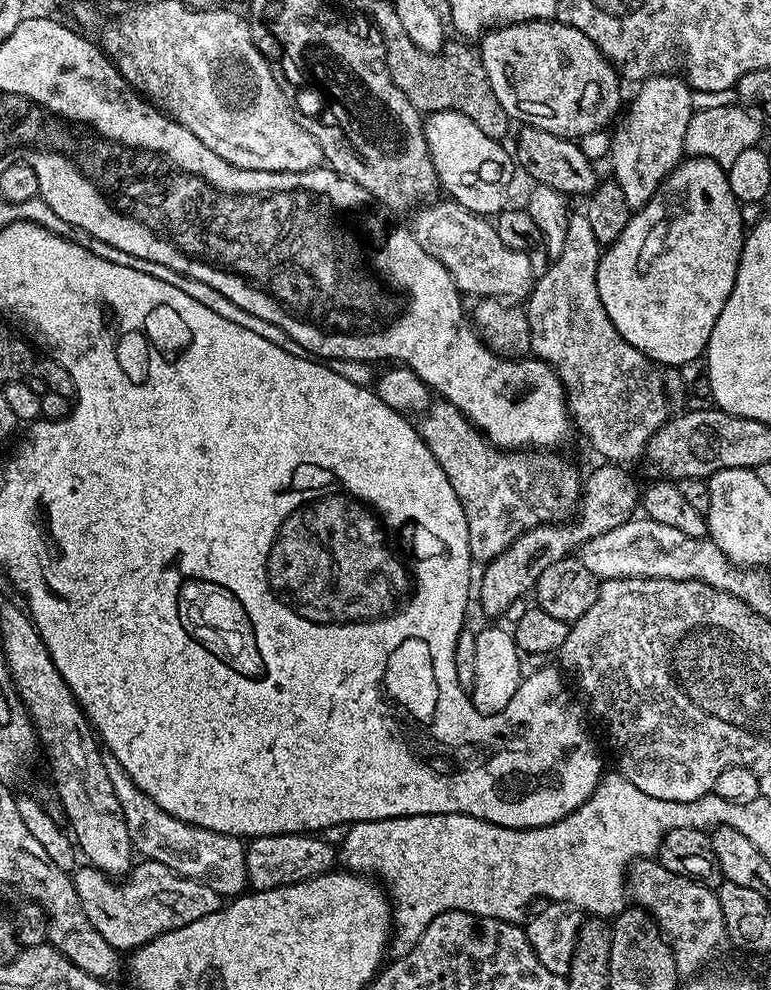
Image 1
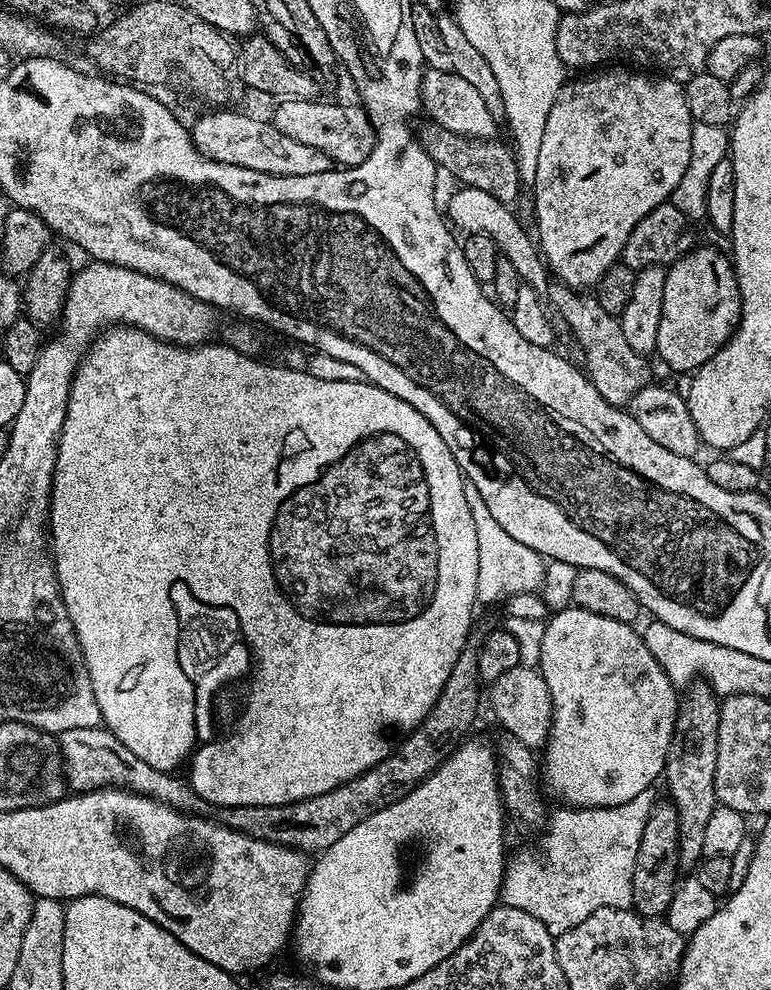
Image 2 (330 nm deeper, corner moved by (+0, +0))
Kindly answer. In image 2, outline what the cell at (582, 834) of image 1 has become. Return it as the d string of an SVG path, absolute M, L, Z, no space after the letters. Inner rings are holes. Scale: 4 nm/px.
M647 788L630 802L609 808L560 806L543 825L540 848L520 848L507 857L500 887L502 903L534 914L554 938L590 918L594 910L632 908L632 867L646 818L658 800L654 793Z

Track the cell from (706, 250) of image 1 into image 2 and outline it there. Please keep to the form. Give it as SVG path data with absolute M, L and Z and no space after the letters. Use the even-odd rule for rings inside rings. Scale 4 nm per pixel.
M696 246L666 268L666 286L662 290L662 322L658 322L655 355L661 356L676 372L691 373L701 368L736 331L740 324L740 283L727 251Z

